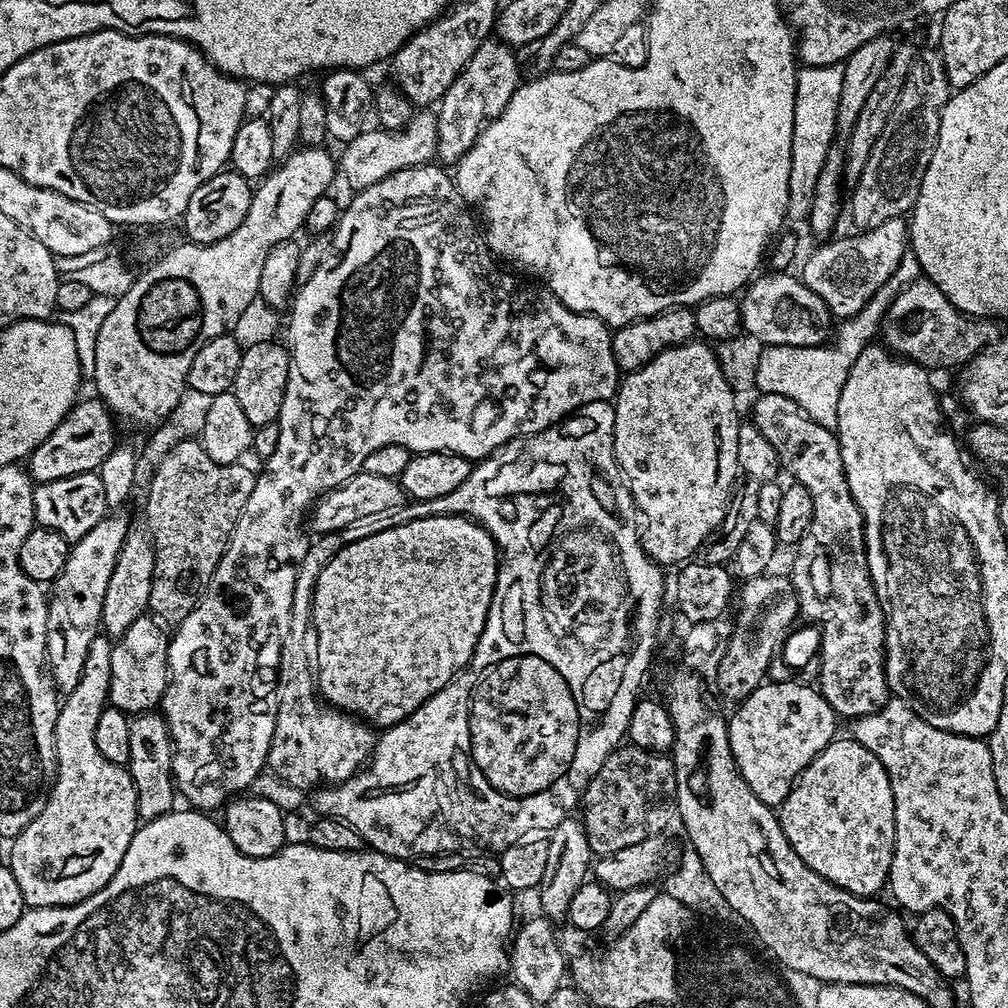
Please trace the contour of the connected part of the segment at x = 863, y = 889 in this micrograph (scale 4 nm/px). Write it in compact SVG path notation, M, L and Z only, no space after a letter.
M851 738L840 739L833 739L832 743L827 744L812 759L810 766L806 766L806 770L796 779L796 785L792 787L790 794L784 799L783 804L779 805L778 815L780 817L780 825L790 842L790 846L794 846L798 858L802 858L802 862L806 862L807 860L812 862L810 870L814 870L819 876L826 878L831 884L838 886L842 890L846 890L850 894L872 898L880 894L876 892L885 891L888 875L890 874L890 866L894 858L894 834L896 833L896 827L894 826L894 794L890 790L890 778L882 766L882 762L878 762L876 755L870 750L866 750L866 746L862 746L857 740Z

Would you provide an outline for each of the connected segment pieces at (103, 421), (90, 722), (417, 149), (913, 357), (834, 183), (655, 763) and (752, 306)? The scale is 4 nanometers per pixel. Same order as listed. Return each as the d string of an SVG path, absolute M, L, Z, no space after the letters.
M81 399L73 404L63 422L52 431L50 438L46 438L32 451L30 475L36 484L58 482L58 478L70 478L74 474L97 471L118 445L117 421L113 413L109 412L103 400L91 399Z
M97 634L90 642L90 650L86 650L86 666L82 670L82 678L78 678L78 686L74 686L74 690L63 697L60 713L54 726L56 778L52 782L52 789L48 791L47 800L42 803L42 814L38 814L38 818L34 818L34 822L30 822L30 826L26 826L26 830L19 832L11 841L12 857L6 860L6 864L7 867L11 868L14 878L18 878L18 890L22 890L22 898L28 908L62 908L70 904L78 904L81 900L92 900L97 894L103 893L106 882L110 882L110 878L114 878L122 858L126 858L126 850L130 846L138 827L136 791L134 790L132 775L128 773L125 765L106 762L106 758L102 758L101 752L98 751L98 746L94 746L94 725L98 722L98 714L102 714L102 710L108 704L112 645L113 641L103 634Z
M417 111L403 132L375 131L360 132L358 138L343 145L344 153L338 156L338 176L341 181L344 179L348 183L349 193L355 194L366 190L403 168L427 165L431 161L428 159L436 156L438 126L435 111Z
M926 278L910 282L888 304L879 335L895 355L922 364L925 369L963 366L992 341L1000 339L1001 325L991 318L966 316L959 312L942 290Z
M885 34L878 38L872 38L854 54L850 54L842 67L842 94L838 94L838 114L836 115L836 136L832 141L826 160L822 162L822 172L818 174L818 182L814 186L814 196L810 202L810 214L806 221L806 227L817 236L817 241L827 242L833 239L836 223L840 220L840 184L845 183L844 162L846 159L846 145L854 122L858 122L858 114L862 114L862 106L866 106L866 94L871 94L874 85L884 76L888 68L888 62L894 51L894 40L891 35Z
M621 746L612 752L606 762L594 775L592 781L582 790L582 808L586 839L589 850L597 857L614 854L614 850L622 850L626 846L634 846L634 842L642 842L659 837L660 831L676 816L677 776L676 767L669 755L658 752L647 752L641 748Z
M768 270L765 276L757 275L739 297L743 331L749 332L754 339L761 340L761 345L789 344L795 348L814 348L823 345L833 335L834 317L826 302L822 302L818 294L804 285L799 275L791 276L792 274L788 270Z

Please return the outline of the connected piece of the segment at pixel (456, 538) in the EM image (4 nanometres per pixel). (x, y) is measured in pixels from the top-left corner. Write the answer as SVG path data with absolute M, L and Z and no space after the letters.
M424 516L420 520L411 520L402 526L375 532L366 538L358 538L358 542L345 544L338 550L338 554L334 554L334 558L330 558L330 562L326 562L322 574L318 574L318 582L314 586L311 599L314 671L319 695L337 712L354 716L380 730L393 728L395 724L414 714L418 706L422 706L431 696L438 694L438 690L445 688L452 681L452 677L458 675L470 662L478 646L478 638L486 626L488 607L496 589L497 567L498 549L496 543L492 541L492 534L483 525L465 516Z

